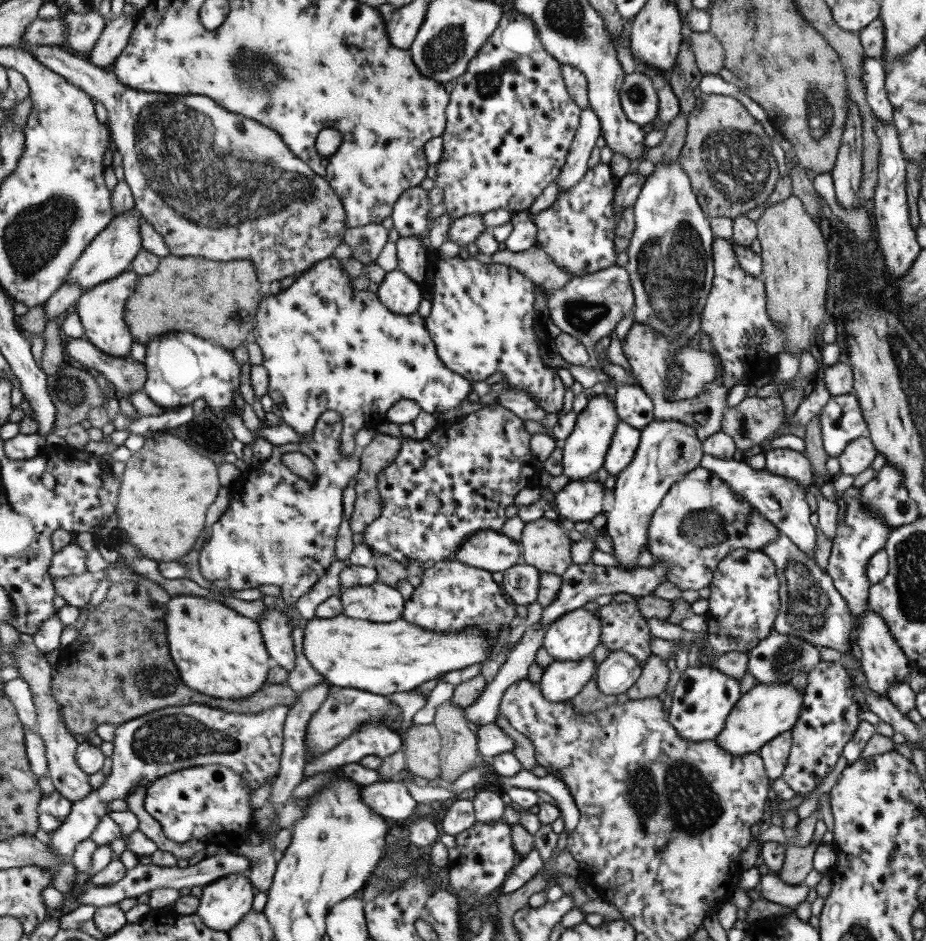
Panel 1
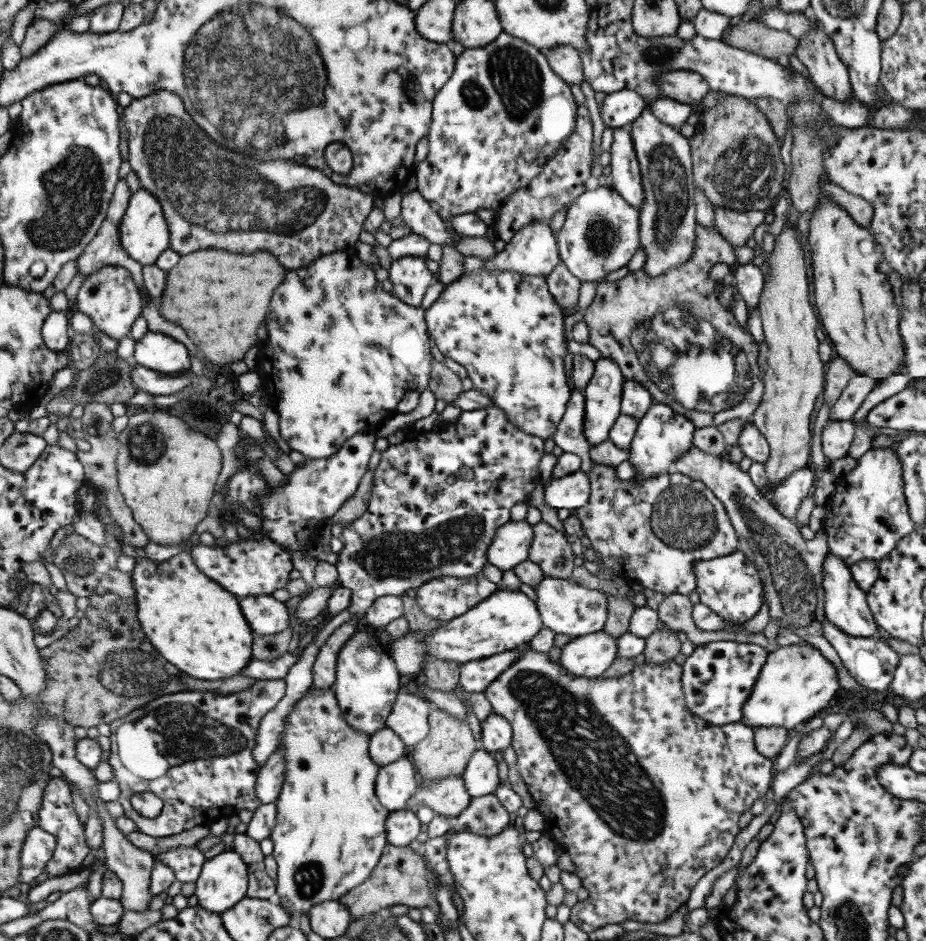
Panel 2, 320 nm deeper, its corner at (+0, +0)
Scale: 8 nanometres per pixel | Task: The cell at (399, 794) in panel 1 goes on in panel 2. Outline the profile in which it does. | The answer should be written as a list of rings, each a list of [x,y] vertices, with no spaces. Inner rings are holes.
[[[406,757],[380,767],[376,780],[377,797],[390,812],[408,808],[420,783],[419,772]]]

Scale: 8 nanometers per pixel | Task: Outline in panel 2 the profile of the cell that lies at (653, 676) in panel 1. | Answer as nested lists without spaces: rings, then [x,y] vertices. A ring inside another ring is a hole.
[[[655,629],[644,639],[644,652],[642,653],[649,664],[663,664],[672,660],[679,653],[680,642],[677,639],[677,632],[671,629]]]

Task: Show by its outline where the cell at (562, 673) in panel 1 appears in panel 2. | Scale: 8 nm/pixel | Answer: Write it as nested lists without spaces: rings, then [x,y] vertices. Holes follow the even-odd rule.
[[[601,630],[570,639],[561,647],[557,662],[577,678],[598,678],[609,669],[616,651],[616,639]]]

